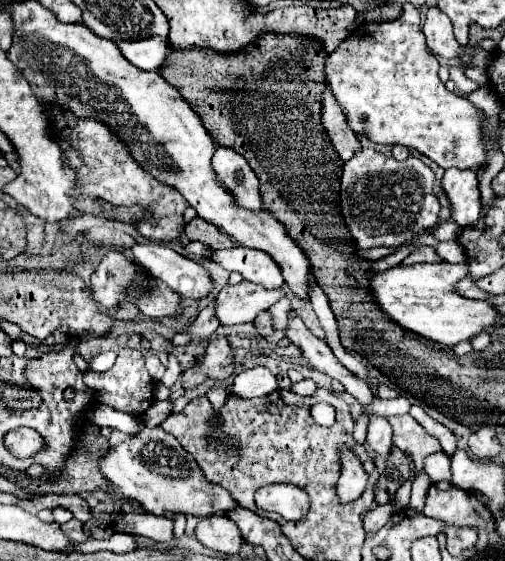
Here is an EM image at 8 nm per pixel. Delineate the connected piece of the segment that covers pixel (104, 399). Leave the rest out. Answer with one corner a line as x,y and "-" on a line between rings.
130,347
120,349
116,365
110,371
106,371
106,373
86,371
84,373
84,385
96,393
96,399
100,403
110,405
116,411
136,415
136,417
144,415
146,409
152,405
152,399
154,399
154,381
144,367
144,355
130,349

